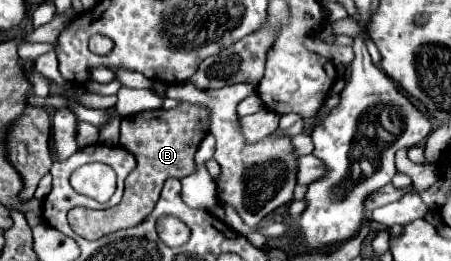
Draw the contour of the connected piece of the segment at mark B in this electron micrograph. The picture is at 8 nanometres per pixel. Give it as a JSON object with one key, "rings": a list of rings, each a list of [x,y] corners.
{"rings":[[[179,103],[175,109],[159,109],[159,111],[143,111],[131,117],[121,119],[121,139],[119,143],[131,151],[137,159],[137,167],[127,175],[125,179],[125,193],[121,203],[115,207],[93,211],[93,209],[71,209],[67,218],[73,231],[85,239],[99,239],[107,233],[129,229],[139,223],[143,223],[161,193],[163,183],[169,177],[187,177],[195,169],[193,155],[201,143],[201,139],[207,135],[209,123],[207,123],[207,111],[203,107],[195,107],[189,103]]]}

